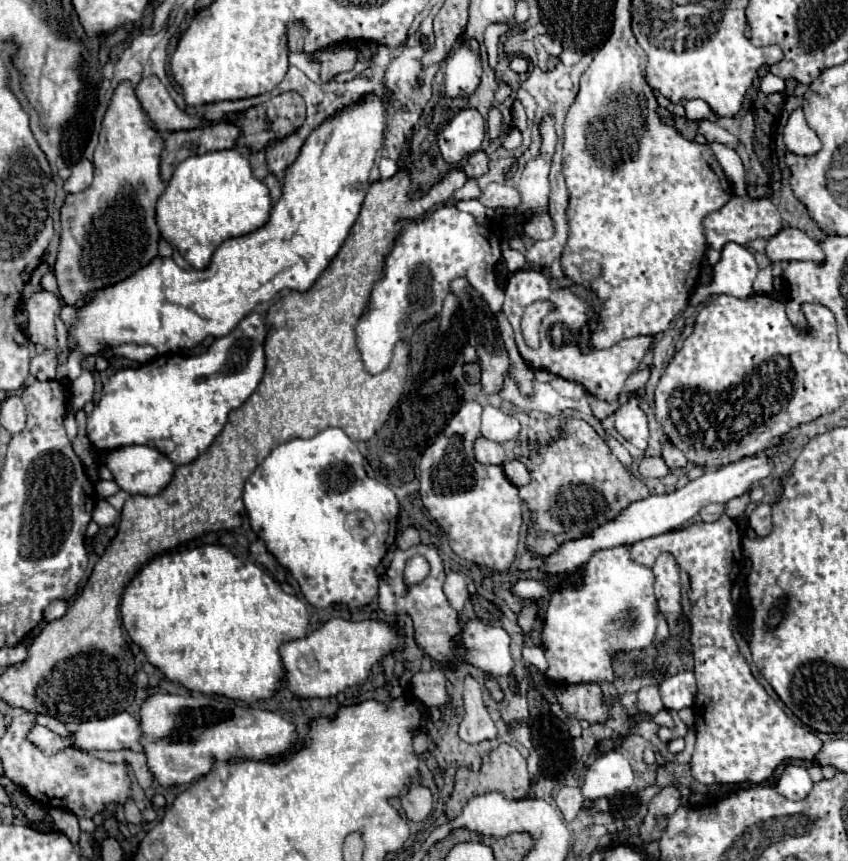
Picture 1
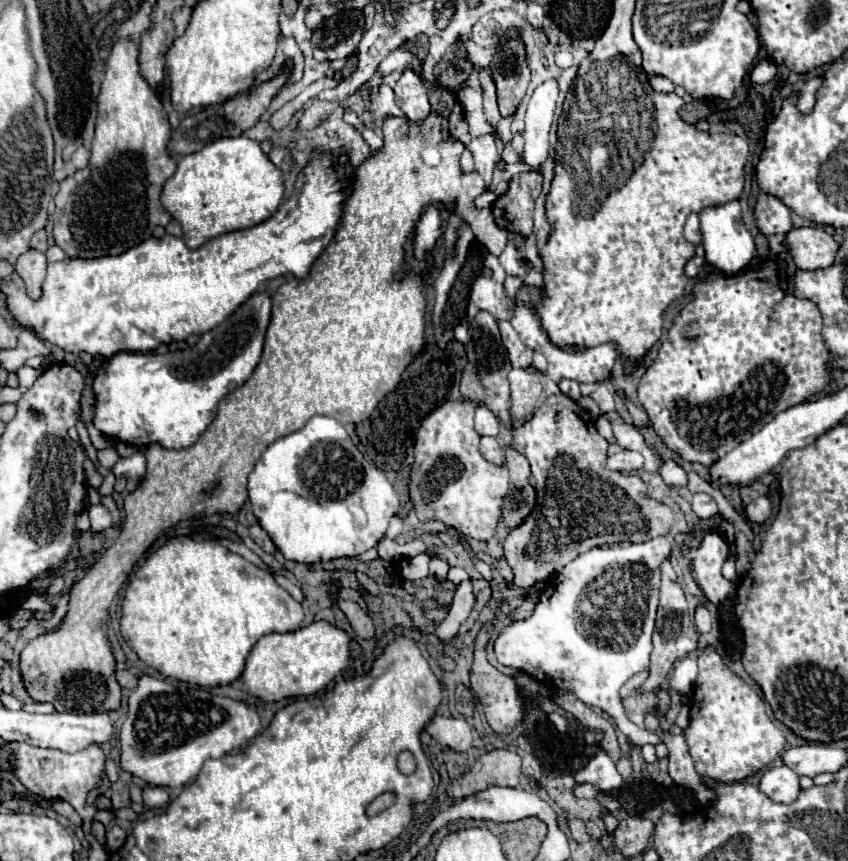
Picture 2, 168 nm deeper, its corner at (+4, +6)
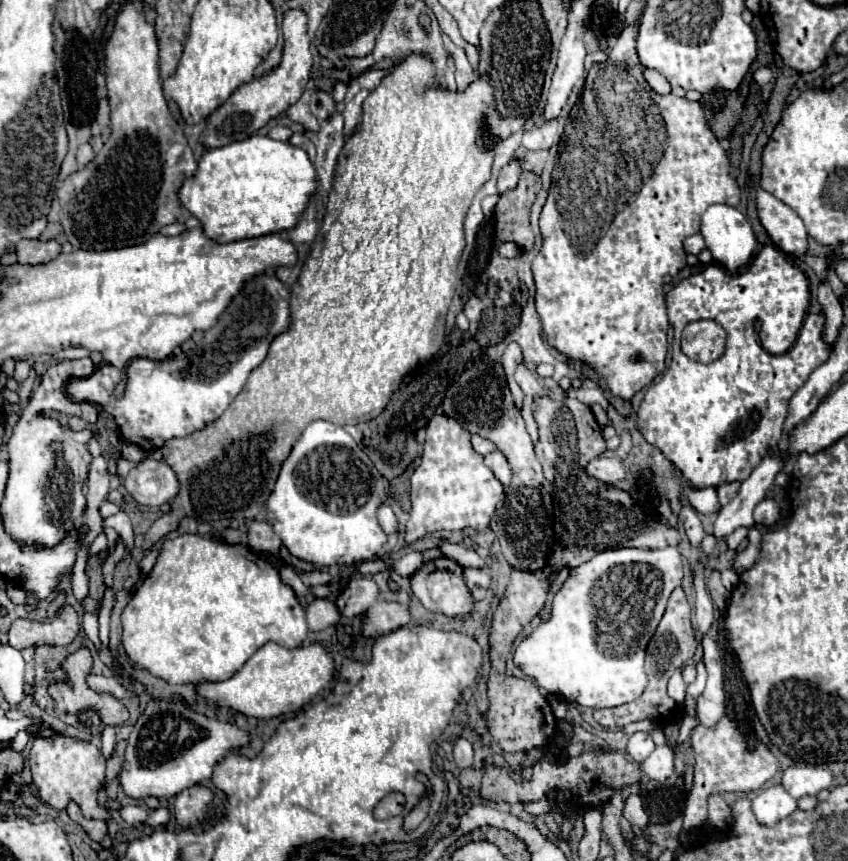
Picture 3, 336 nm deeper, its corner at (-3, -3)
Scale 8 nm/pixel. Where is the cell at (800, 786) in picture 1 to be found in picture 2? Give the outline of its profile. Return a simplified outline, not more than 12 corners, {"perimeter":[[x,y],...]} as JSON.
{"perimeter":[[781,764],[761,776],[759,788],[789,804],[801,792],[801,776]]}

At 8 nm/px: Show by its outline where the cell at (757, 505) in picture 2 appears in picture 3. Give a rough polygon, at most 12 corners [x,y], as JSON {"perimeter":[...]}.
{"perimeter":[[764,499],[754,509],[758,525],[772,525],[780,515],[774,499]]}

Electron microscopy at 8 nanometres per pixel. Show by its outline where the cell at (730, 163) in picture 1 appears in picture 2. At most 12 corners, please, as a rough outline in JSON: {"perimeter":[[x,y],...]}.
{"perimeter":[[739,200],[701,214],[707,262],[727,276],[755,258]]}

